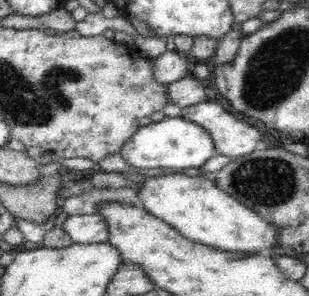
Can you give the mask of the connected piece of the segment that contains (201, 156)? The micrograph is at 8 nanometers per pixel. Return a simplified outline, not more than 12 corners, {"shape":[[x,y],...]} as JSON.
{"shape":[[182,117],[139,129],[120,153],[131,168],[202,168],[213,137]]}

